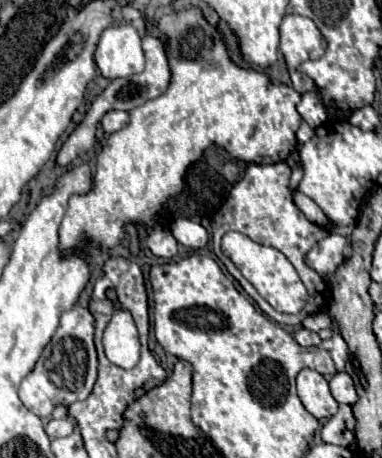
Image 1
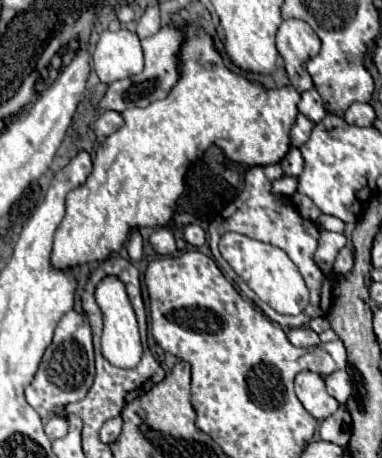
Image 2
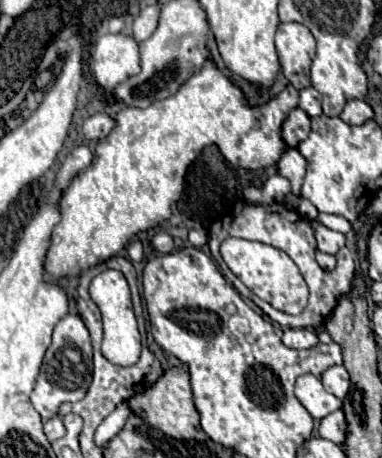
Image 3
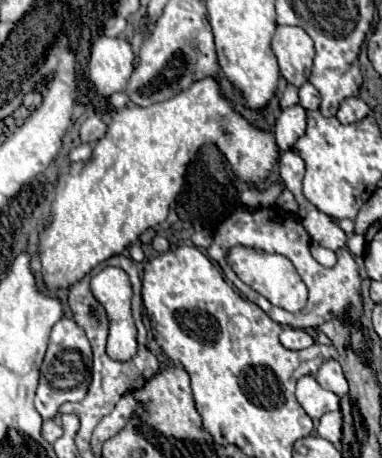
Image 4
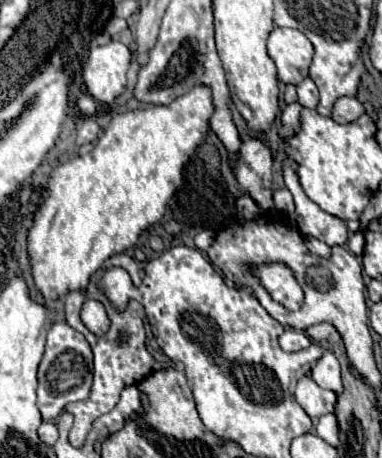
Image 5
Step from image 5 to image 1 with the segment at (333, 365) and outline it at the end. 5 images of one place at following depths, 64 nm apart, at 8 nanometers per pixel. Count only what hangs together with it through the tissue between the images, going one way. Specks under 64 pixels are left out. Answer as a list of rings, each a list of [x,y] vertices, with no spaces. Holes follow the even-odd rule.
[[[338,372],[330,380],[330,392],[340,404],[354,404],[356,402],[356,390],[352,386],[352,378],[346,372]]]

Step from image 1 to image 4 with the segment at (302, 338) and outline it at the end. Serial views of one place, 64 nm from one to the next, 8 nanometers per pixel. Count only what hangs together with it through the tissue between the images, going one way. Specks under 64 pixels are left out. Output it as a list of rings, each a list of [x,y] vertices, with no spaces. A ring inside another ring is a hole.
[[[284,328],[280,334],[280,342],[288,350],[304,350],[314,344],[314,338],[306,330],[296,330],[296,328]]]

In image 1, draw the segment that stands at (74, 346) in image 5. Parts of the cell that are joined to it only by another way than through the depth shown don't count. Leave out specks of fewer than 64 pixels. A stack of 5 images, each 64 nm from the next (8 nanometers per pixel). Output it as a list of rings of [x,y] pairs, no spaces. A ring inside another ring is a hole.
[[[74,306],[64,312],[52,342],[42,352],[36,368],[20,384],[20,400],[42,420],[50,418],[52,410],[62,404],[70,406],[76,400],[86,400],[96,382],[96,348],[94,348],[94,320],[88,308]]]

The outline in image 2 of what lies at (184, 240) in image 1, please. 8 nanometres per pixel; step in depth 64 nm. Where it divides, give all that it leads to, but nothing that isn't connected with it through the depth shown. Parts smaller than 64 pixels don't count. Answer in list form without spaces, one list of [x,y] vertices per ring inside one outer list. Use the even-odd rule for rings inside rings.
[[[186,226],[184,228],[184,238],[188,244],[192,244],[194,248],[200,248],[204,246],[206,242],[206,232],[200,228],[200,226]]]

